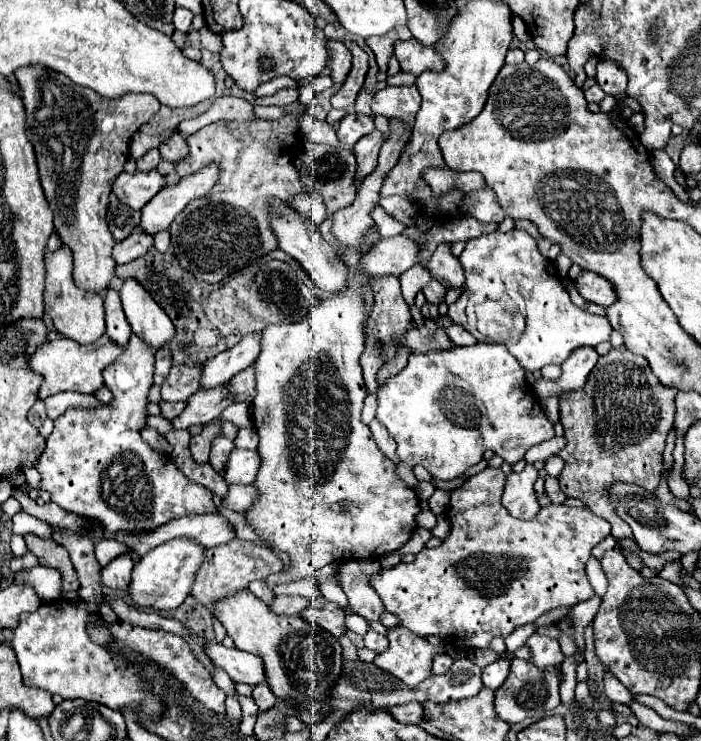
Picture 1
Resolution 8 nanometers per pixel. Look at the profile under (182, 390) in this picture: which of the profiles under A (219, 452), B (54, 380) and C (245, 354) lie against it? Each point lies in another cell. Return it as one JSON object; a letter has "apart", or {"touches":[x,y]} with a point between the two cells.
{"A":"apart","B":"apart","C":{"touches":[199,376]}}

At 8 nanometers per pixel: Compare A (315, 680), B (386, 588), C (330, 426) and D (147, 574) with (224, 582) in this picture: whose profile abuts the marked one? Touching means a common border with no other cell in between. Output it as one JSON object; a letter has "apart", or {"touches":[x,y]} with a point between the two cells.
{"A":{"touches":[228,596]},"B":"apart","C":{"touches":[273,572]},"D":{"touches":[196,571]}}

